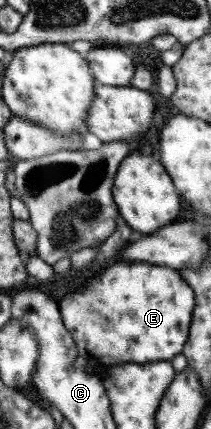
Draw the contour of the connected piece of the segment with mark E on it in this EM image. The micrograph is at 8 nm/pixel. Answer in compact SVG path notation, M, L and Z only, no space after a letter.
M117 261L99 277L85 279L81 287L71 286L59 303L67 329L90 364L143 364L170 361L182 353L195 295L177 271L139 261Z

